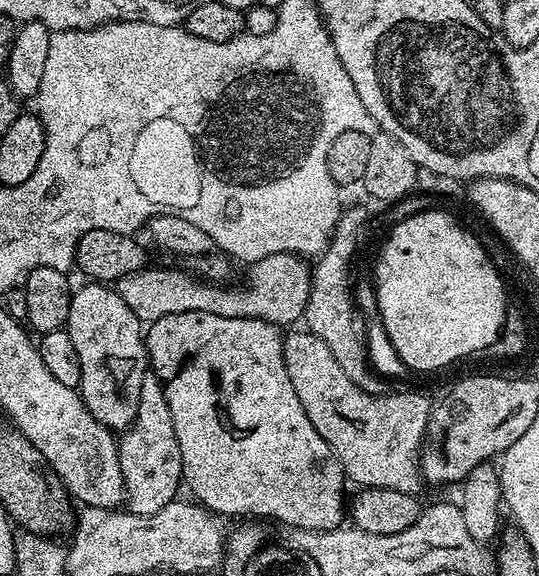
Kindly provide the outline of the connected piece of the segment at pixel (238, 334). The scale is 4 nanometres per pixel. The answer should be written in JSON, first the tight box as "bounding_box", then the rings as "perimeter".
{"bounding_box":[146,312,345,530],"perimeter":[[[178,312],[178,316],[162,316],[162,320],[147,327],[146,358],[147,361],[148,358],[152,361],[151,373],[157,374],[164,383],[166,404],[170,404],[170,416],[174,420],[174,436],[178,436],[178,448],[182,452],[183,481],[187,489],[188,486],[192,489],[191,497],[199,505],[217,516],[244,514],[240,516],[259,516],[264,520],[277,518],[296,530],[334,530],[345,521],[344,470],[334,456],[330,444],[326,444],[326,440],[318,436],[318,428],[310,424],[310,416],[306,416],[306,408],[302,408],[302,400],[298,400],[298,392],[294,392],[294,384],[290,384],[290,376],[284,363],[284,339],[277,327],[260,318],[227,318],[210,316],[210,312]]]}

